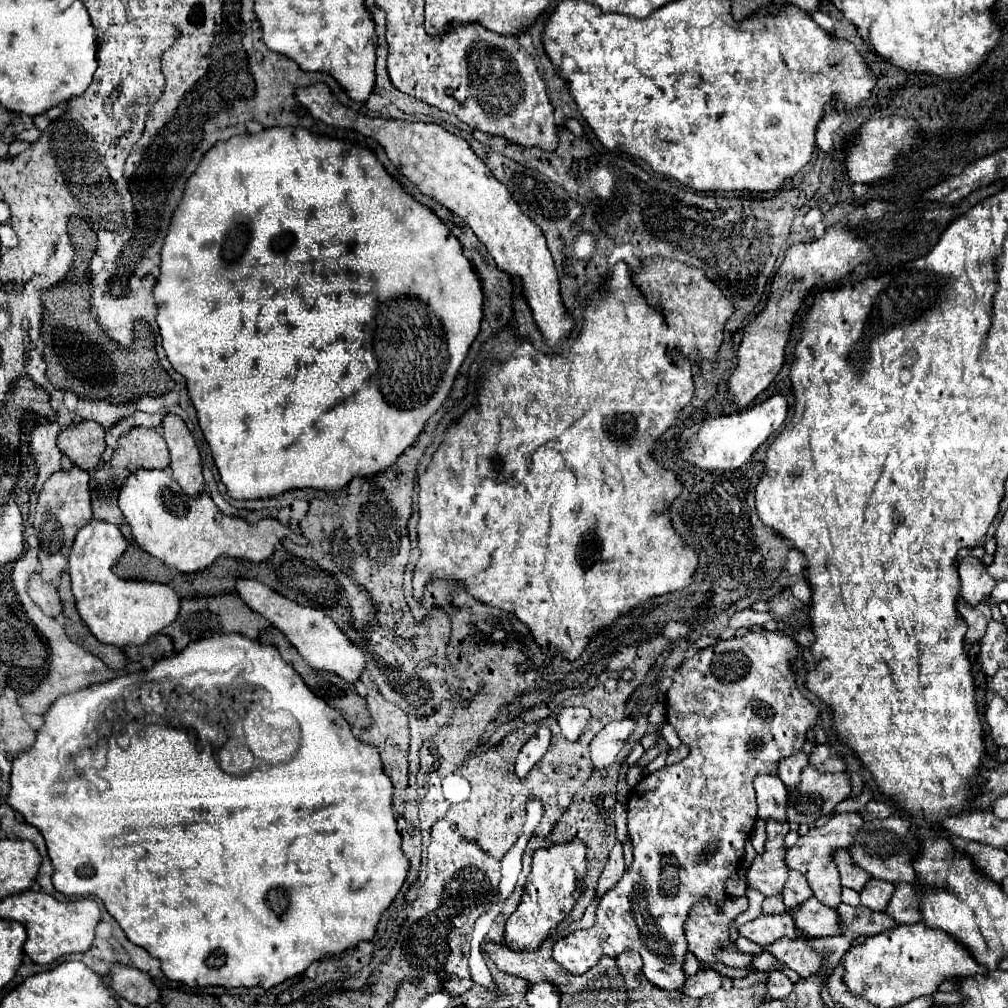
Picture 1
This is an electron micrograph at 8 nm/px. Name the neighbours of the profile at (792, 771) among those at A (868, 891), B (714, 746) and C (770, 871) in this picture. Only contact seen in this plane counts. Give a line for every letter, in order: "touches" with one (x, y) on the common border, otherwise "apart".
A: apart
B: touches (785, 757)
C: apart

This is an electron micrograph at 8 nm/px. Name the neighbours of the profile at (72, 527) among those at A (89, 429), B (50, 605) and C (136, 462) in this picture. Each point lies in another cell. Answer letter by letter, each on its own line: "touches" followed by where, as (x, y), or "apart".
A: touches (80, 467)
B: touches (48, 582)
C: touches (89, 496)

